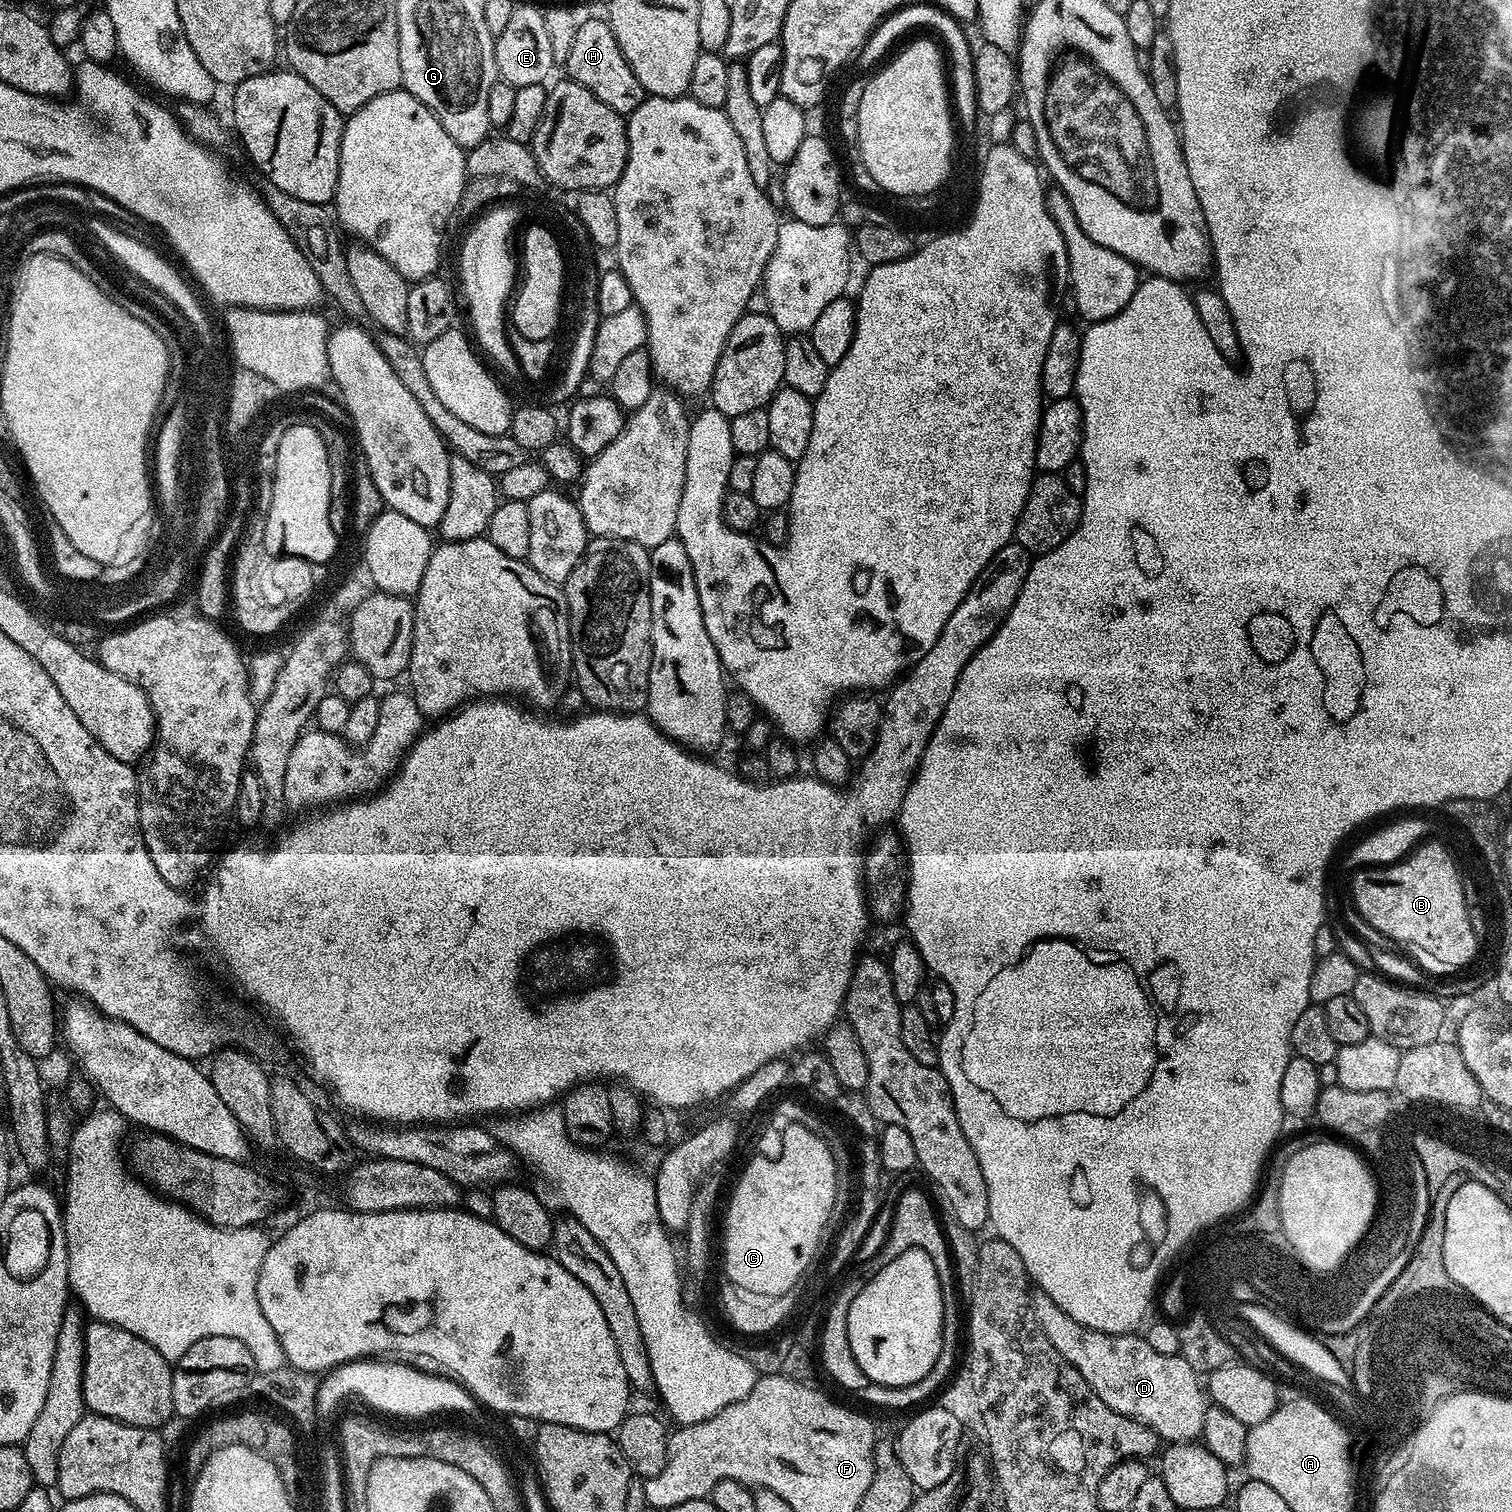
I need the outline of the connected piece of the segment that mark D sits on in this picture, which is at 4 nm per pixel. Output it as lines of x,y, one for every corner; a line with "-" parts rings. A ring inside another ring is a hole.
1041,1291
1033,1295
1032,1308
1054,1350
1090,1382
1106,1406
1153,1428
1164,1442
1192,1442
1203,1433
1206,1392
1201,1377
1181,1355
1158,1354
1140,1334
1099,1332
1082,1326

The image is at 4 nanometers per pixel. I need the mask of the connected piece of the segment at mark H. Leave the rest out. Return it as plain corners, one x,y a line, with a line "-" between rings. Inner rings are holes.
585,18
582,26
578,26
578,35
570,46
570,54
562,61
562,64
563,67
568,67
567,79
590,90
590,94
594,94
598,102
606,102
610,110
627,118
631,112
638,110
640,104
644,103
646,93
642,82
638,82
634,70
630,70
630,62
626,62
607,19
596,19

